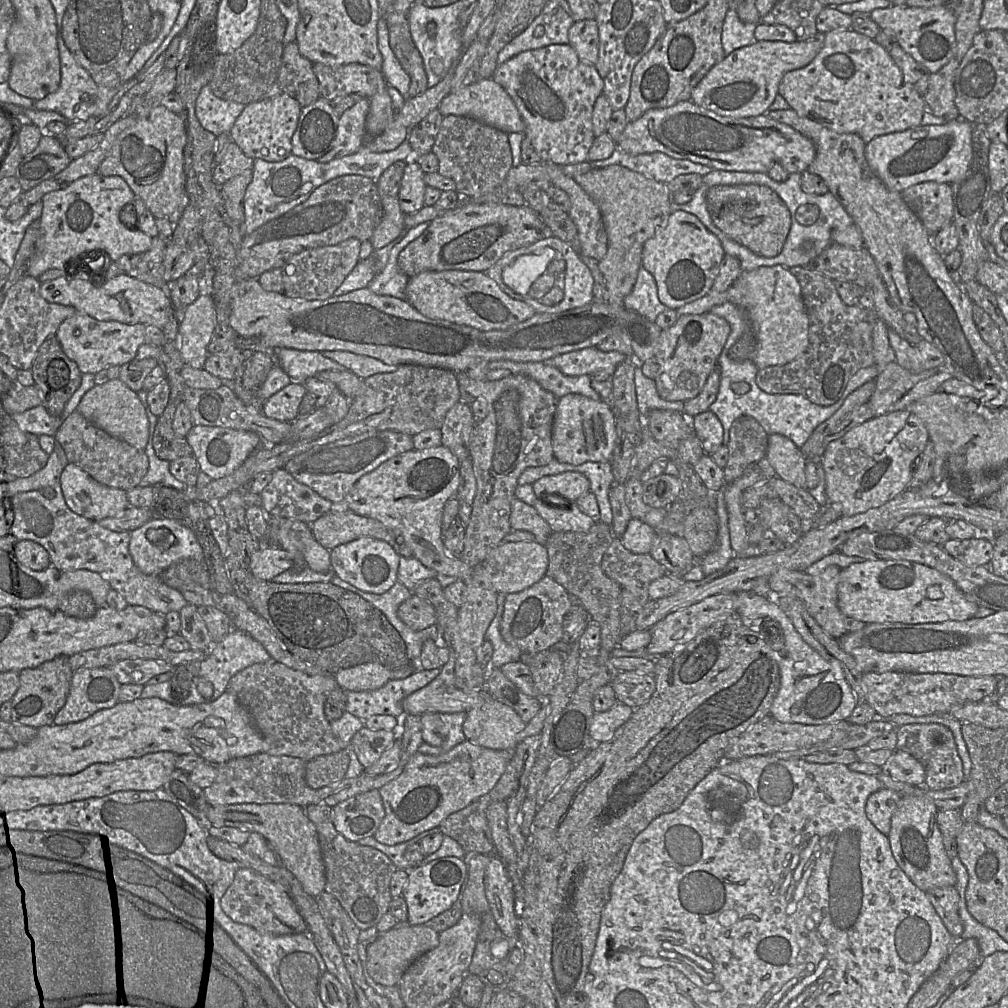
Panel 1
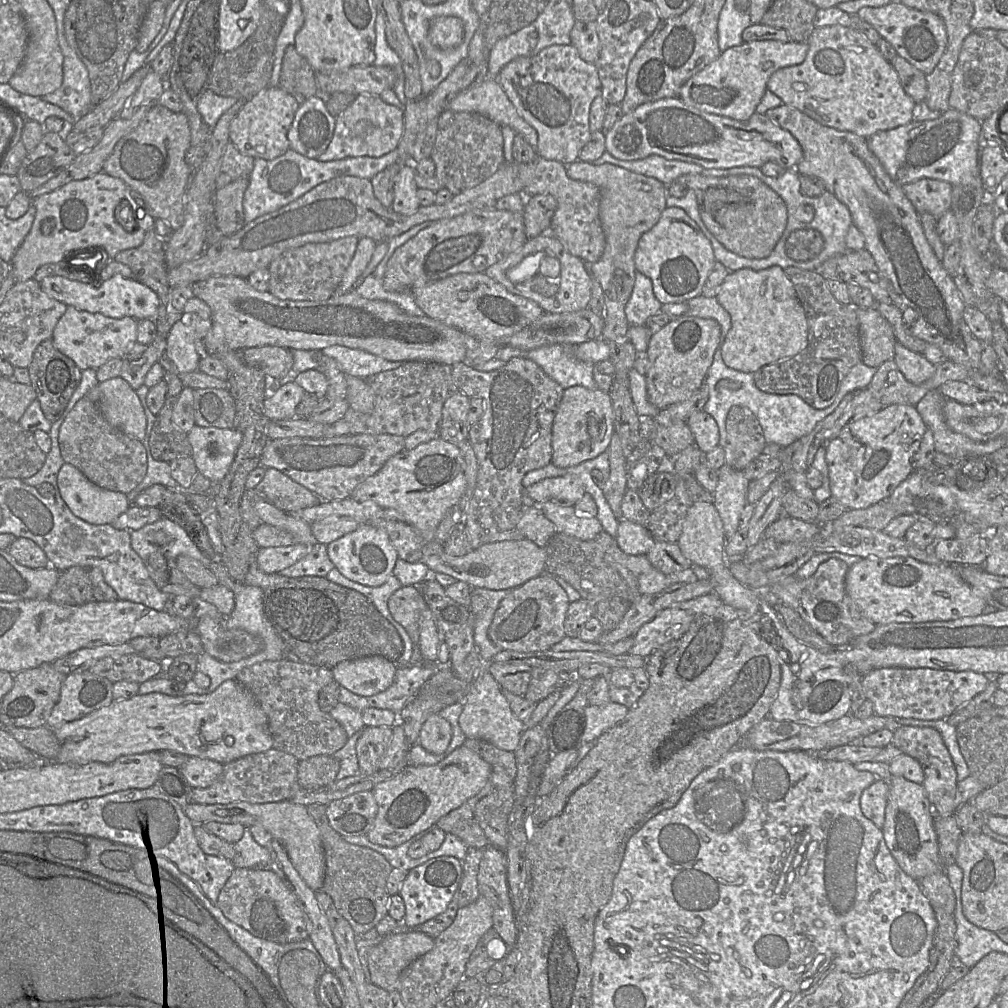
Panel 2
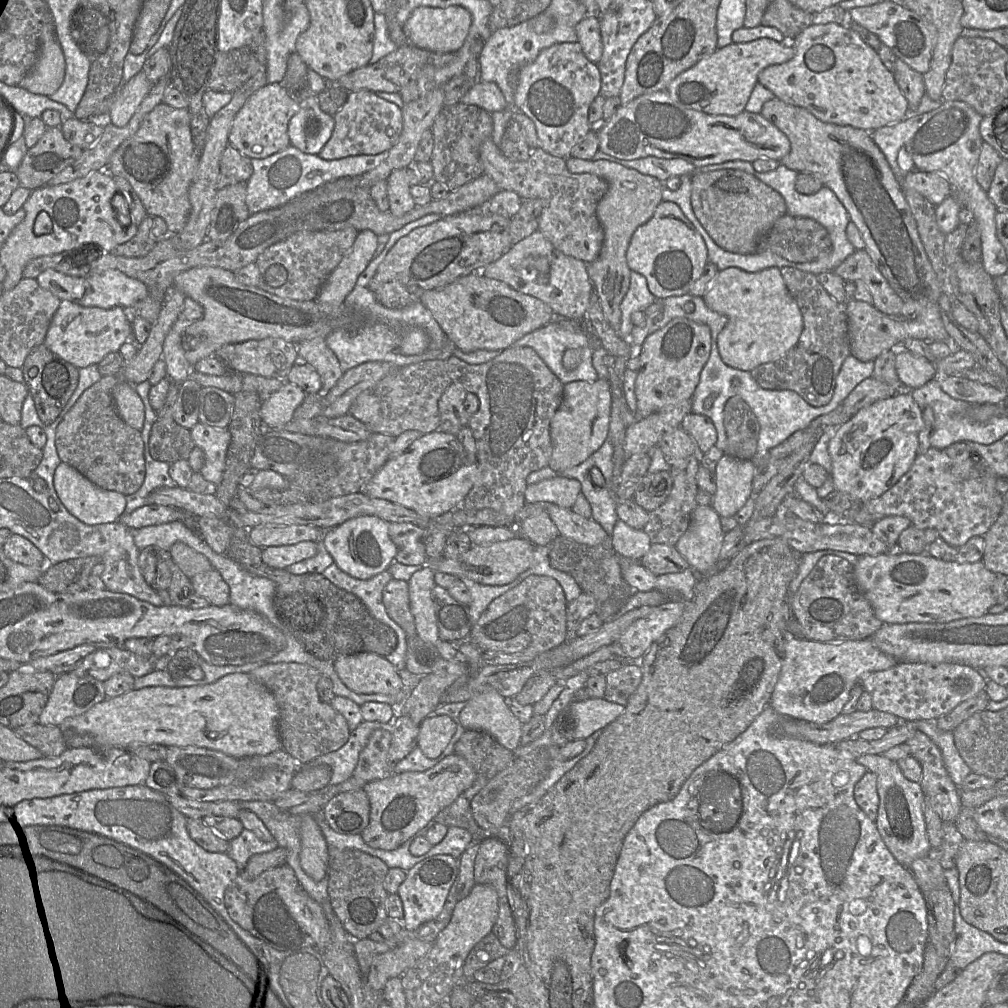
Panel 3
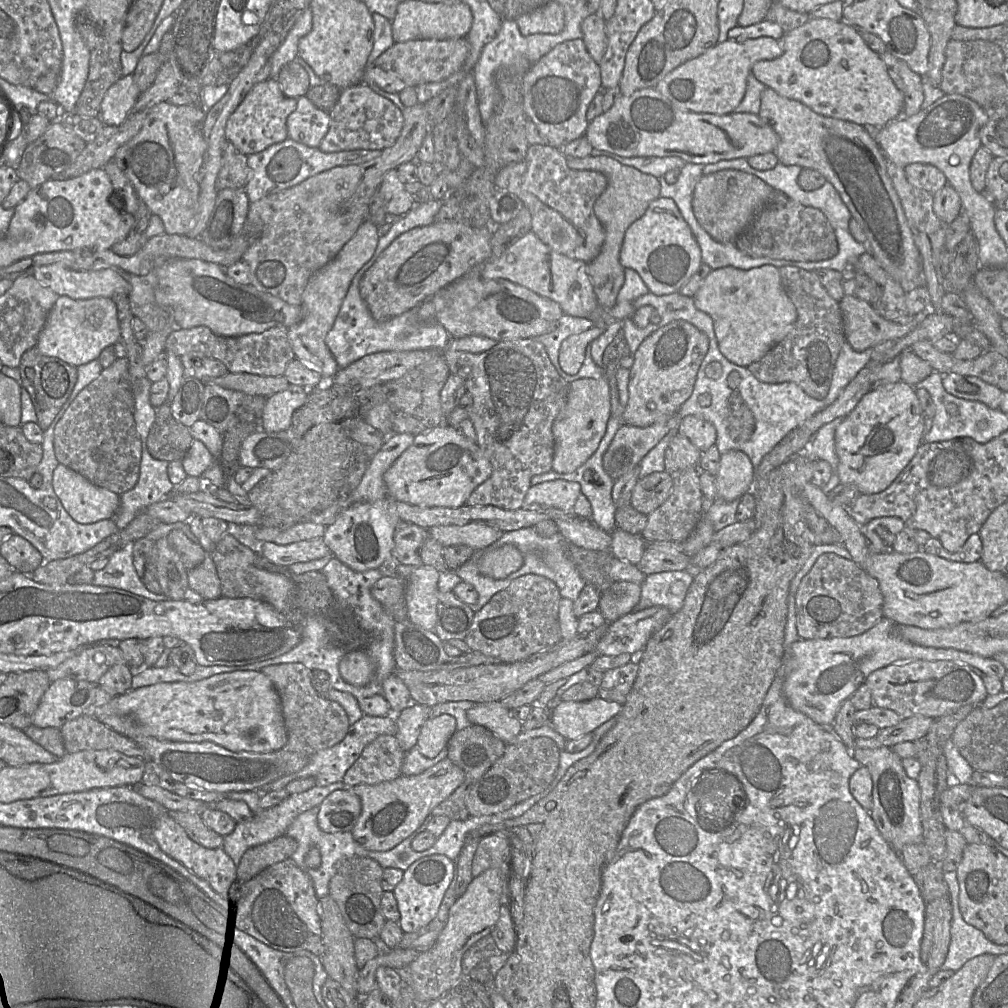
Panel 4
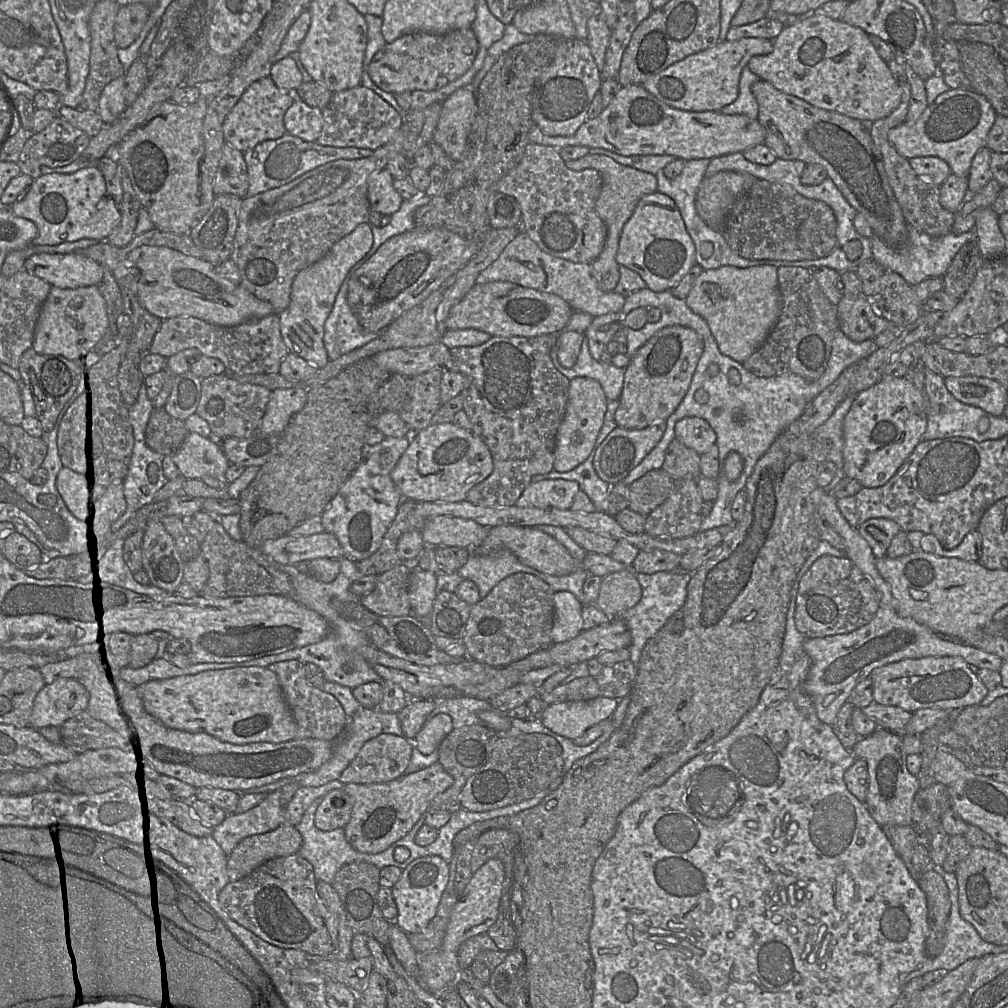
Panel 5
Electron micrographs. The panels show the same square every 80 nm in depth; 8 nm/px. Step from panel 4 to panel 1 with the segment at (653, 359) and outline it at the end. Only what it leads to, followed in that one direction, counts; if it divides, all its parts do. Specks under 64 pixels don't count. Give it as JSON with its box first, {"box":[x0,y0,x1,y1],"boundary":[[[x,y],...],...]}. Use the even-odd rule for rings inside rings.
{"box":[654,312,730,402],"boundary":[[[710,312],[679,316],[674,325],[663,329],[654,354],[654,360],[659,366],[654,378],[658,395],[670,402],[684,402],[696,397],[717,367],[730,332],[730,324]]]}

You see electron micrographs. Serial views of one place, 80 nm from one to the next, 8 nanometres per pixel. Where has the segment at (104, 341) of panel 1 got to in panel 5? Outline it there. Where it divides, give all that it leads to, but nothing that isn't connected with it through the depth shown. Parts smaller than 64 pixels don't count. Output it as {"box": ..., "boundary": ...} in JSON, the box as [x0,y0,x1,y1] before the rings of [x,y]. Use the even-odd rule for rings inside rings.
{"box":[32,286,108,362],"boundary":[[[98,286],[51,287],[36,323],[32,349],[41,355],[60,355],[78,362],[98,354],[108,328],[107,304]]]}

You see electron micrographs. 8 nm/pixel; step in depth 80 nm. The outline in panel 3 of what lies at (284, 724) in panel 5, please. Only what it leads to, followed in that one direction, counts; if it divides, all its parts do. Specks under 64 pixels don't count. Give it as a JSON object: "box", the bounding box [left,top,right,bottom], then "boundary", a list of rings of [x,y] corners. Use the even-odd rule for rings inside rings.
{"box":[59,673,282,758],"boundary":[[[232,673],[225,675],[218,679],[217,681],[197,686],[189,687],[165,687],[165,686],[151,686],[144,687],[138,690],[132,690],[128,693],[122,694],[114,698],[106,698],[102,702],[99,702],[92,706],[88,711],[80,716],[72,717],[64,721],[64,723],[59,726],[61,731],[76,731],[82,734],[89,734],[95,739],[95,746],[88,747],[97,750],[107,750],[110,748],[119,748],[125,751],[133,753],[133,751],[142,745],[158,744],[165,747],[170,746],[196,746],[208,748],[216,751],[223,752],[229,756],[235,758],[248,757],[253,755],[267,755],[276,750],[282,749],[282,742],[278,732],[278,720],[279,720],[279,708],[276,699],[272,692],[267,689],[263,684],[253,679],[249,673]]]}

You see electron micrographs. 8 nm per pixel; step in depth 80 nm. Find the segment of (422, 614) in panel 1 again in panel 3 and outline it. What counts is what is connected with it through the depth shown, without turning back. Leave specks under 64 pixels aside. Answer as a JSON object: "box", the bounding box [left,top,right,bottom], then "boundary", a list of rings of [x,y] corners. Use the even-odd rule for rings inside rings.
{"box":[382,579,417,636],"boundary":[[[391,579],[383,589],[382,601],[388,616],[403,629],[407,636],[417,634],[409,606],[407,582]]]}

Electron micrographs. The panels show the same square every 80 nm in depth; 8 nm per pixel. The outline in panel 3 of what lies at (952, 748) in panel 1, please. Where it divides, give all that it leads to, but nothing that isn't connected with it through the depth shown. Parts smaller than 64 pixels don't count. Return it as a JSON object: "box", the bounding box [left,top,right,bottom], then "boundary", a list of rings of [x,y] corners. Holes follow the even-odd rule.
{"box":[906,730,962,822],"boundary":[[[917,730],[906,742],[912,755],[921,765],[919,782],[943,822],[955,822],[962,808],[960,790],[949,776],[938,746],[923,732]]]}

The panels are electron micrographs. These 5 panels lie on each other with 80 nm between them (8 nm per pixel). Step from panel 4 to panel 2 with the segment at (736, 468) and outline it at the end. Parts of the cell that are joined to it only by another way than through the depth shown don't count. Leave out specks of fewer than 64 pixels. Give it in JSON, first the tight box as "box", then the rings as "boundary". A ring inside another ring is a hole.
{"box":[714,463,750,543],"boundary":[[[726,463],[718,470],[718,485],[714,491],[714,505],[723,521],[726,543],[740,527],[742,511],[747,504],[750,481],[743,470],[736,470]]]}

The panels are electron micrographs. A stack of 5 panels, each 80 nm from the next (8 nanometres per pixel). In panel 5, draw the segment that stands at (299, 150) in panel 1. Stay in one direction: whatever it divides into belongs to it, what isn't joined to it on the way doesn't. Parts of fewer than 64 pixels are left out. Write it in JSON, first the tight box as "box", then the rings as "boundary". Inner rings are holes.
{"box":[284,98,323,142],"boundary":[[[300,98],[284,114],[286,133],[299,137],[307,142],[316,142],[323,126],[322,109],[311,107]]]}

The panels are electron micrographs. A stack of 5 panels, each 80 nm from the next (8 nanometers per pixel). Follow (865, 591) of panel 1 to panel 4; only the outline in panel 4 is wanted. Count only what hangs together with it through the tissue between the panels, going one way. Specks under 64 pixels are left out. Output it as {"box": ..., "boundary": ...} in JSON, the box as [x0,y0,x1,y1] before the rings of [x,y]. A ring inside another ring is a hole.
{"box":[862,550,1007,629],"boundary":[[[923,550],[910,554],[871,552],[862,568],[878,581],[883,595],[883,616],[897,625],[923,629],[953,627],[962,622],[977,622],[1007,602],[1007,576],[990,571],[982,562],[955,562]]]}

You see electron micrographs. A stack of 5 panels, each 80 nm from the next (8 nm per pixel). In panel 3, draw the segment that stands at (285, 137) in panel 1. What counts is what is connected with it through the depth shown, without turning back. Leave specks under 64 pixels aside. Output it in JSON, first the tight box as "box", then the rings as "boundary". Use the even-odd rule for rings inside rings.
{"box":[229,83,299,159],"boundary":[[[267,83],[254,92],[235,115],[229,144],[250,159],[266,158],[290,145],[288,124],[299,111],[299,101],[281,83]]]}

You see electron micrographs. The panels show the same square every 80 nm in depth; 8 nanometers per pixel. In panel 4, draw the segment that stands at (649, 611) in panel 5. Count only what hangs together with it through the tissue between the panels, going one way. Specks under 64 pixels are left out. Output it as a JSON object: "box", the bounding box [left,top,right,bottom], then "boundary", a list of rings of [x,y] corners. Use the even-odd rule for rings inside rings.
{"box":[636,570,694,614],"boundary":[[[691,570],[669,571],[646,576],[640,584],[641,599],[636,611],[662,606],[676,614],[683,607],[687,591],[694,580]]]}

